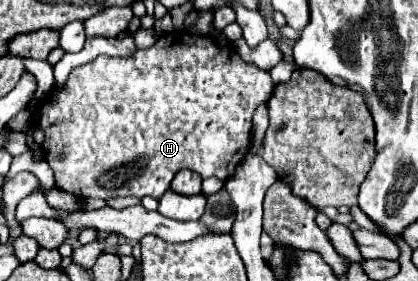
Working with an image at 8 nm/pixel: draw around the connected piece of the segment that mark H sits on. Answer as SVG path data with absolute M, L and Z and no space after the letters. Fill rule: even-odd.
M174 30L174 32L160 36L156 40L156 44L150 46L148 50L136 50L132 56L126 56L126 58L100 56L94 62L72 68L68 80L60 86L54 86L50 96L40 102L40 108L36 110L30 124L34 128L42 128L42 132L44 132L42 150L44 150L46 162L54 170L54 182L56 182L58 190L70 192L78 198L108 200L108 198L118 198L118 196L138 196L138 198L152 196L158 200L170 188L170 182L176 176L176 172L180 172L184 168L198 172L202 178L216 176L220 180L228 180L228 176L232 176L232 168L236 168L236 164L240 164L240 160L246 156L246 150L250 148L250 130L252 130L254 110L270 98L272 90L274 90L274 82L272 82L270 74L262 72L254 64L244 62L232 44L218 48L214 38L202 38L202 36L190 34L186 30Z

